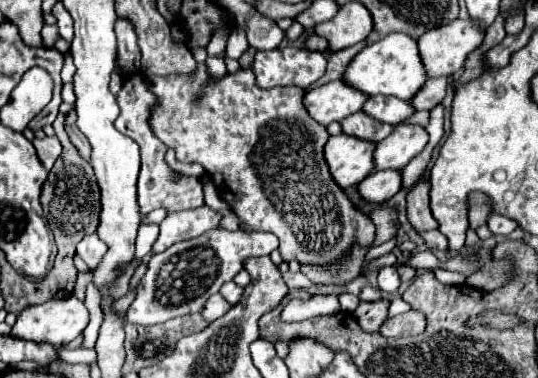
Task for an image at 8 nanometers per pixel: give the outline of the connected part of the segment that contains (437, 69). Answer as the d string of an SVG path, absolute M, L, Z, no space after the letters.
M474 18L454 20L426 32L418 40L418 50L430 78L450 76L462 70L464 60L484 40L484 30Z

